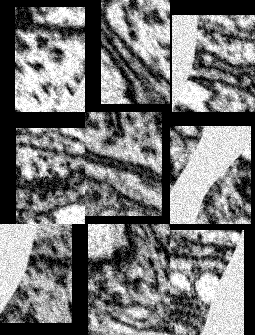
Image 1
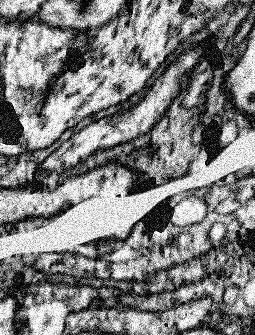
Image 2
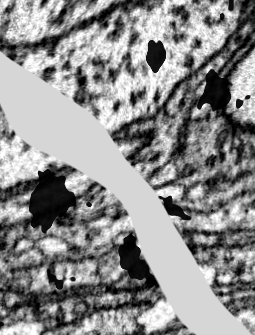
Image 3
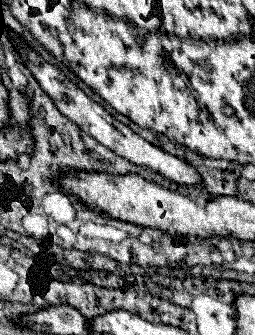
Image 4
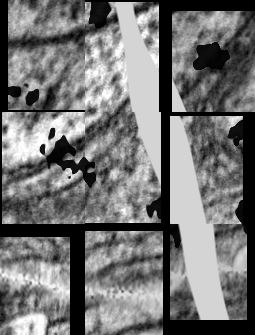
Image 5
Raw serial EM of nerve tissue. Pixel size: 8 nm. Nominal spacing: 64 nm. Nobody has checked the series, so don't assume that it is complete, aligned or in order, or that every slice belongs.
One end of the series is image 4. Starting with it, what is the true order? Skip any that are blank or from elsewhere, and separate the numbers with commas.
4, 2, 5, 3, 1

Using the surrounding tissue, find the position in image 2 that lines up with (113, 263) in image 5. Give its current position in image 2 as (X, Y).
(156, 268)

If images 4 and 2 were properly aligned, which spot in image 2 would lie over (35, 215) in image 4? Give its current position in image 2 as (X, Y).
(216, 221)

